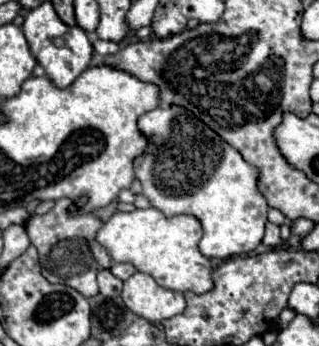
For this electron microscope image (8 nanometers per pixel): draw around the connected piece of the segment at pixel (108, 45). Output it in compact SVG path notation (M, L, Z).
M93 39L93 41L91 41L91 45L93 45L93 53L95 53L95 55L101 55L101 57L105 57L105 55L113 55L113 53L117 53L117 51L119 51L119 45L117 45L117 43L113 43L113 41Z

